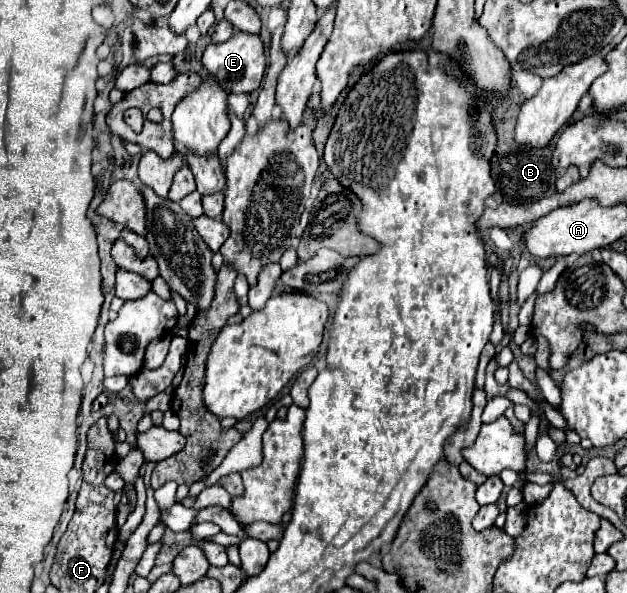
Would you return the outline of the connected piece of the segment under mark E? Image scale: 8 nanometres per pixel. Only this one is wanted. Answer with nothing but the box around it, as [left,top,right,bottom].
[201,31,265,93]

